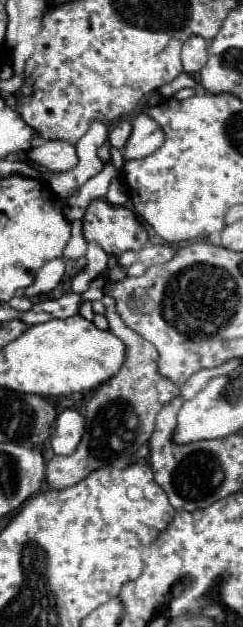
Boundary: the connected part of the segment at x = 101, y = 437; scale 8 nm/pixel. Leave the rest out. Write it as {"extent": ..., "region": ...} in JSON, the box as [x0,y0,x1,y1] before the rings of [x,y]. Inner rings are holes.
{"extent":[46,296,180,490],"region":[[[112,296],[102,298],[106,306],[106,318],[110,324],[110,330],[126,344],[126,362],[122,364],[120,372],[112,376],[106,384],[102,384],[92,400],[88,402],[86,410],[86,432],[78,444],[78,448],[68,454],[68,456],[54,456],[46,464],[46,482],[54,490],[62,490],[68,486],[78,484],[84,480],[90,472],[104,468],[104,466],[114,466],[114,468],[126,468],[130,464],[132,454],[150,440],[154,432],[154,422],[156,414],[180,394],[178,386],[164,378],[158,372],[158,352],[156,348],[138,336],[132,328],[128,328],[122,318],[116,312],[116,304]]]}

